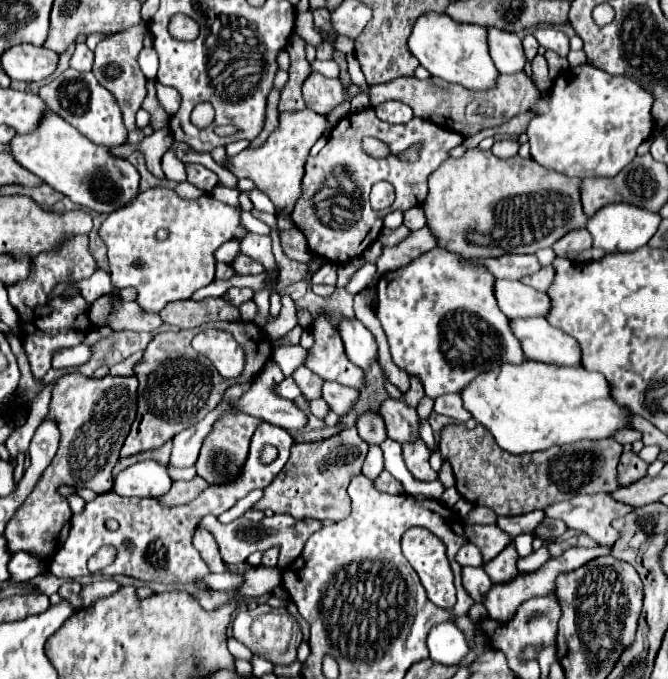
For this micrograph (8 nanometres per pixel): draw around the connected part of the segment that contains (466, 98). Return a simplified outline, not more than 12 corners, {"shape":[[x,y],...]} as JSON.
{"shape":[[526,73],[480,93],[436,77],[372,85],[372,103],[398,99],[414,117],[472,137],[530,111]]}

